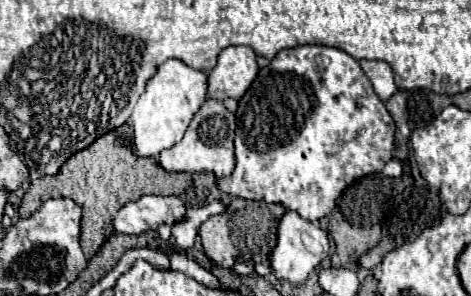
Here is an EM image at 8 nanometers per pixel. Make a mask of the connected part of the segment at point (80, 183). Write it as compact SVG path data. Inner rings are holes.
M110 130L100 136L90 148L76 152L66 160L66 164L58 170L56 176L42 176L30 184L26 190L22 204L18 208L20 218L32 216L48 198L72 198L82 208L82 230L80 230L80 246L86 258L90 260L98 248L106 242L106 238L114 232L112 218L118 208L122 208L130 200L138 200L144 194L174 194L186 202L186 206L202 206L206 198L208 186L198 190L194 174L188 172L166 172L154 158L140 158L134 154L134 138L118 136L118 130Z

